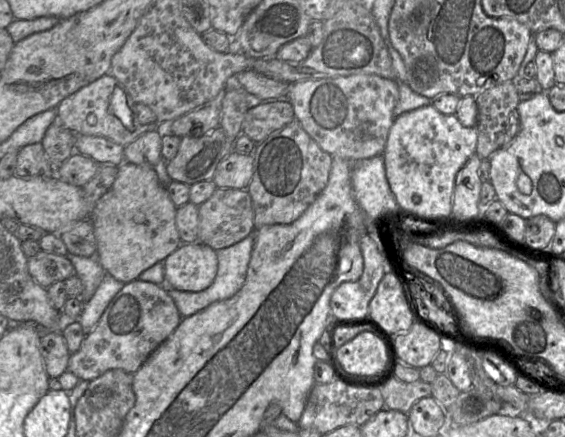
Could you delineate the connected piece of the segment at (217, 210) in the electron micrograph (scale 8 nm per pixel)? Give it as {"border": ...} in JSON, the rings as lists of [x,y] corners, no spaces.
{"border":[[[217,188],[208,200],[198,206],[198,217],[198,239],[214,250],[240,242],[255,229],[253,204],[247,189]]]}

